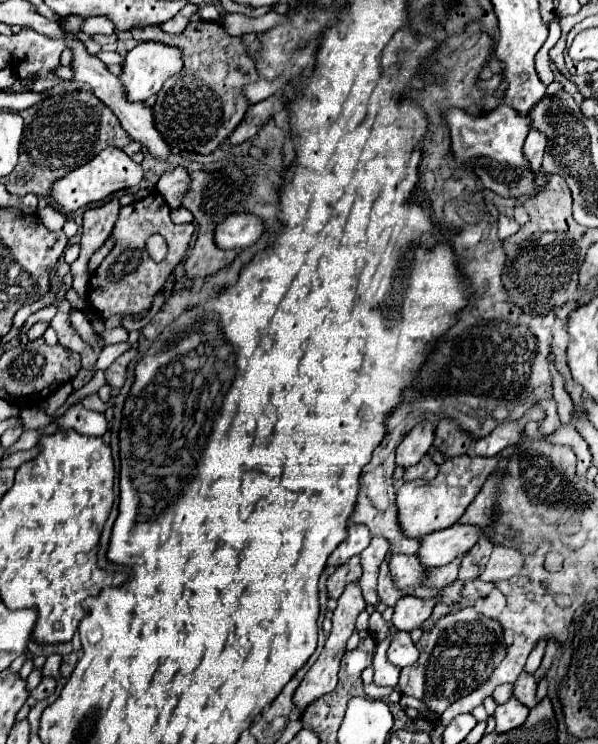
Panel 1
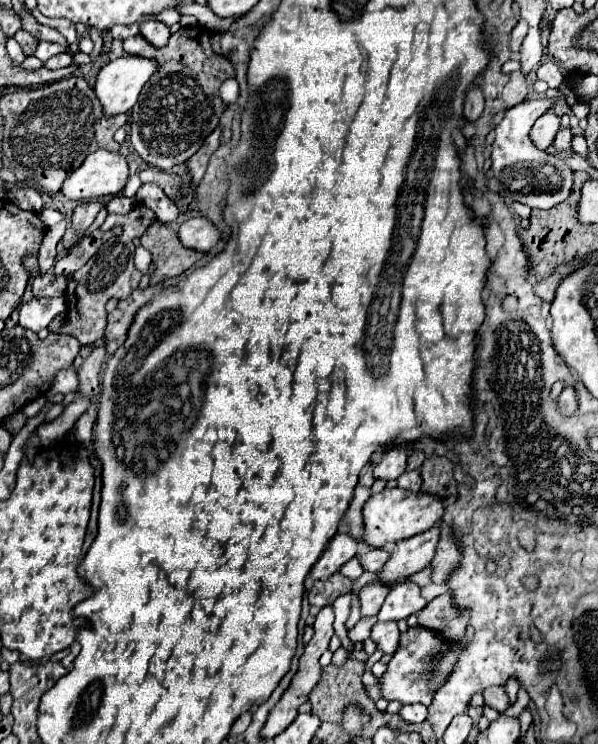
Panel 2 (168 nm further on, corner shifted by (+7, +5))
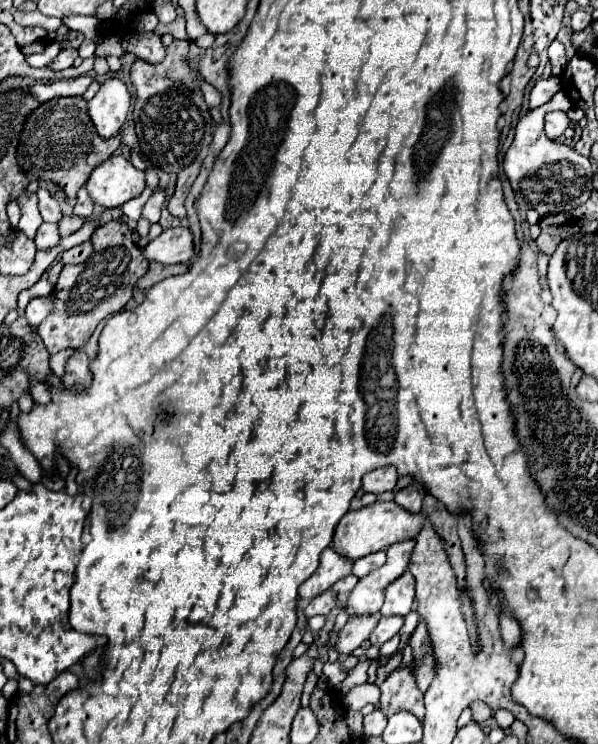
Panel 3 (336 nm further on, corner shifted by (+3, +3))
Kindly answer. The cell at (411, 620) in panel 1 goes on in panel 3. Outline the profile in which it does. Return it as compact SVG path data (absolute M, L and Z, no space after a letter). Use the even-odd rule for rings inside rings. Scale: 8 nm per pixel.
M406 570L396 582L388 584L384 592L386 600L380 610L382 616L404 616L412 610L414 604L414 576Z

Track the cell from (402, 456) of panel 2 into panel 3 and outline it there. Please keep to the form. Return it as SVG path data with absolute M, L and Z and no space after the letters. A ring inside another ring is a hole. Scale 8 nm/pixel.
M378 468L374 472L370 472L368 476L364 476L362 480L362 490L364 492L372 492L372 494L382 494L388 492L396 486L396 468Z

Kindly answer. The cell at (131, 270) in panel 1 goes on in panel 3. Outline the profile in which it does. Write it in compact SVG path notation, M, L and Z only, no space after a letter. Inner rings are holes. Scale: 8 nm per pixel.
M122 222L102 224L90 238L94 252L84 264L64 266L58 284L54 286L54 306L52 314L38 326L50 354L64 348L82 346L96 326L110 314L120 312L132 298L132 288L138 278L148 270L148 264L138 264L138 246L134 244L132 230Z

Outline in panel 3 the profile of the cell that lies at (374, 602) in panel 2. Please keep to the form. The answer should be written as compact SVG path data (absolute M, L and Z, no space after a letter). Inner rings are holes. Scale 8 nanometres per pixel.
M374 614L370 618L362 618L362 616L350 618L346 622L346 626L338 634L338 640L334 644L336 652L338 654L346 654L346 656L352 654L370 636L370 632L374 630L378 618L380 618L380 614Z

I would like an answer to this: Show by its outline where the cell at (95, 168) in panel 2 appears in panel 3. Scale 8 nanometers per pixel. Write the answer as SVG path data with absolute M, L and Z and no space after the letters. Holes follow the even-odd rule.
M112 156L90 174L86 188L94 202L98 202L100 206L120 208L124 202L144 192L146 180L144 172L136 170L130 160Z

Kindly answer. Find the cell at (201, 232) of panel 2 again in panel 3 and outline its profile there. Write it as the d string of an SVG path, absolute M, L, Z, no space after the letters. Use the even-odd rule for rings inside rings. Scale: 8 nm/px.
M188 228L164 230L158 238L144 246L142 254L148 262L160 262L164 266L186 264L194 254L192 234Z

